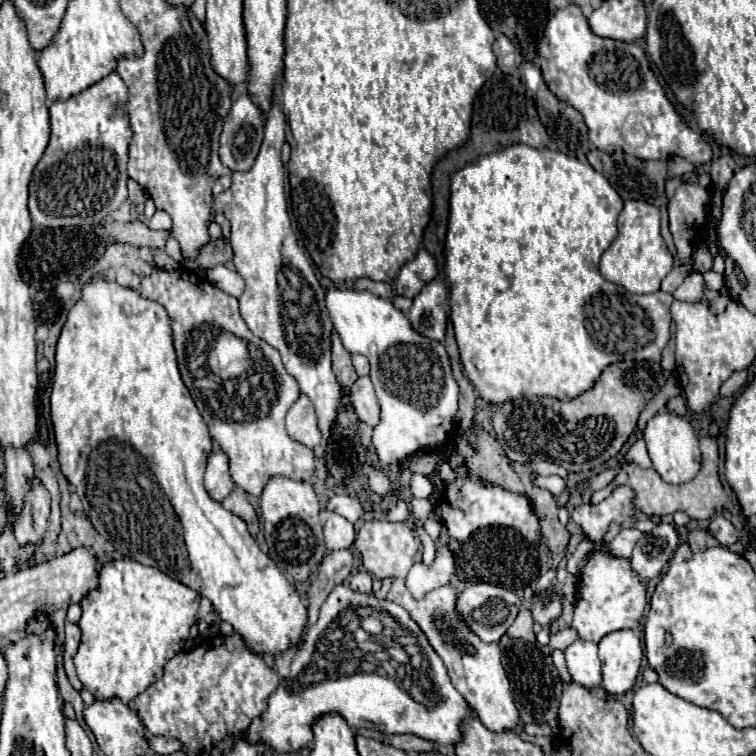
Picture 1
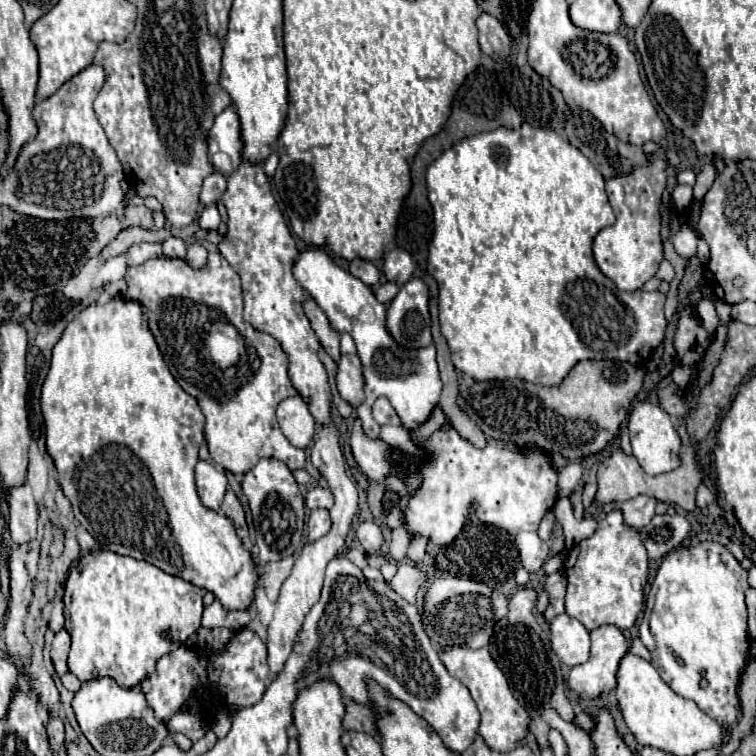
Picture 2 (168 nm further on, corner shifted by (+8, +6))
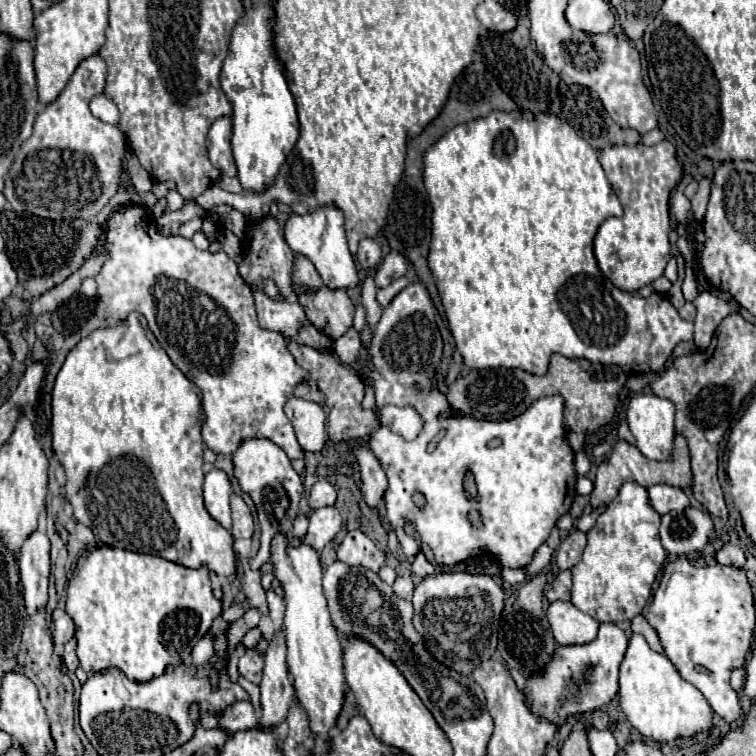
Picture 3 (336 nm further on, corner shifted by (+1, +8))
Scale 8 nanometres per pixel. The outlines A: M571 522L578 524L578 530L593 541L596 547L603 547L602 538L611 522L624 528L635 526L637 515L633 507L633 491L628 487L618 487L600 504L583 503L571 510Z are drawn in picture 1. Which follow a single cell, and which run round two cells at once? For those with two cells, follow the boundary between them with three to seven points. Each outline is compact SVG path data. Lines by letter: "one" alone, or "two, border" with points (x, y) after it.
A: one

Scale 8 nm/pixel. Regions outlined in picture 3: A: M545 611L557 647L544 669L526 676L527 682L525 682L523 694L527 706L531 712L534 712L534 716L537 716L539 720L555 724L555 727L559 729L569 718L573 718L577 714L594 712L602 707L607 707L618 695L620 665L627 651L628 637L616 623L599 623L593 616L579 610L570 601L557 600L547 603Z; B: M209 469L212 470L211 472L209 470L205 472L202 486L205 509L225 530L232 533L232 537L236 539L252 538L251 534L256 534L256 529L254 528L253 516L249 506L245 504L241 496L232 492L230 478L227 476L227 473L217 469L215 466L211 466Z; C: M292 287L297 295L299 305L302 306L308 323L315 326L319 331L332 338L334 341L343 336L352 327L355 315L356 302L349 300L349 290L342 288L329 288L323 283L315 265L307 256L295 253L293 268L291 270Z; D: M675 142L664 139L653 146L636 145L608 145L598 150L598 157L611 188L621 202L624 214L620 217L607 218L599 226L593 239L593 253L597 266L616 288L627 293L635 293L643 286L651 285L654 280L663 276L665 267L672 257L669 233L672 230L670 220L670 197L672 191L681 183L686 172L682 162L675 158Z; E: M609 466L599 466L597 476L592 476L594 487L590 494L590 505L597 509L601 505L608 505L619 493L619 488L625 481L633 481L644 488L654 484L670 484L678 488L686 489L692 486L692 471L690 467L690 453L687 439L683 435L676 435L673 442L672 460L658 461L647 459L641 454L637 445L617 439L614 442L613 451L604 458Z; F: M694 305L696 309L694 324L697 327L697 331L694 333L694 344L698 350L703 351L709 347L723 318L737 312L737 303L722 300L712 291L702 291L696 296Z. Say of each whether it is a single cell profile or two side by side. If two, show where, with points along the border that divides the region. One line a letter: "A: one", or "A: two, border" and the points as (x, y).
A: two, border (600, 623), (596, 636), (589, 642), (559, 644), (557, 646)
B: two, border (232, 492), (229, 496), (231, 531)
C: one
D: one
E: one
F: one

